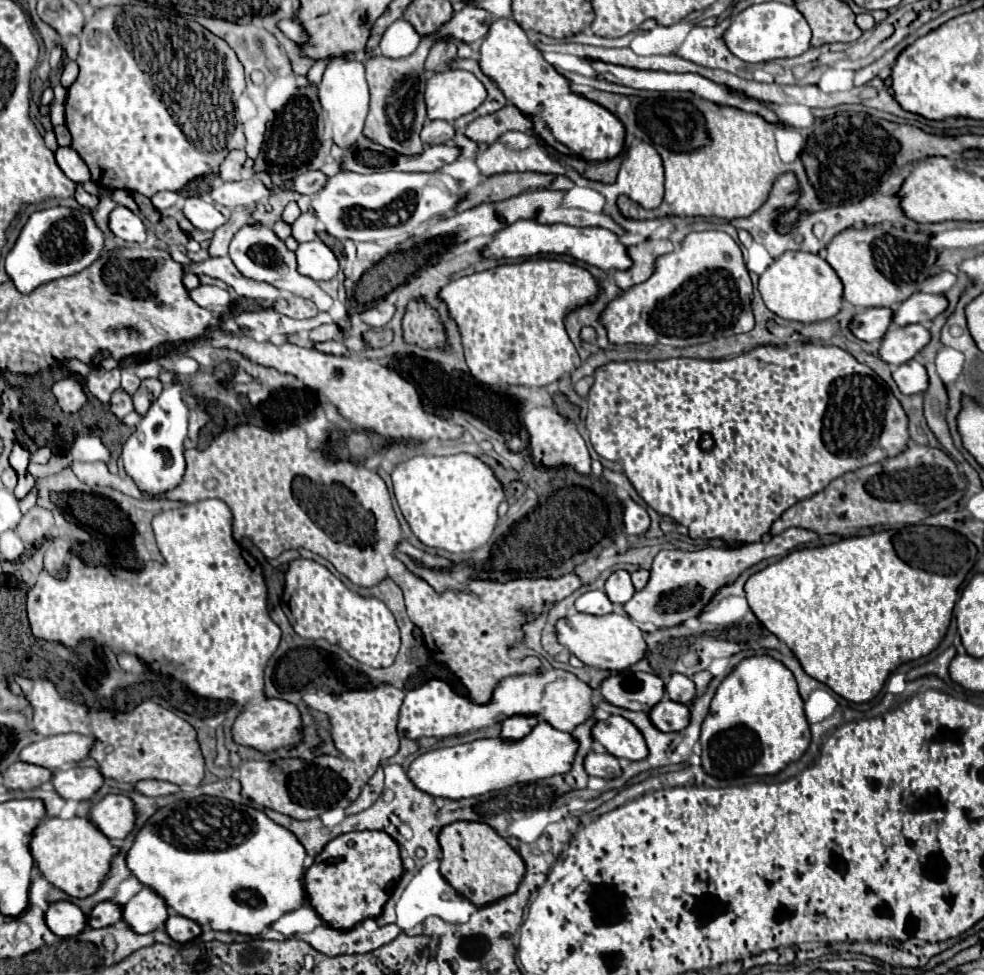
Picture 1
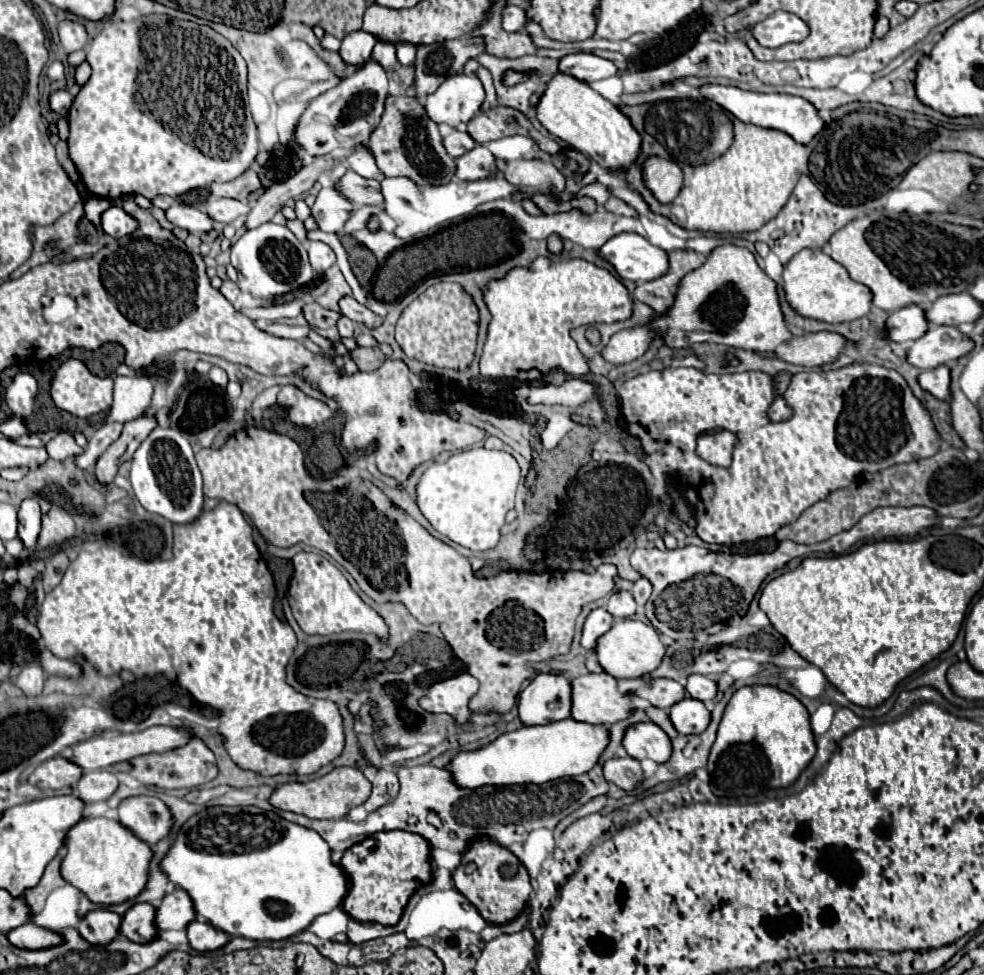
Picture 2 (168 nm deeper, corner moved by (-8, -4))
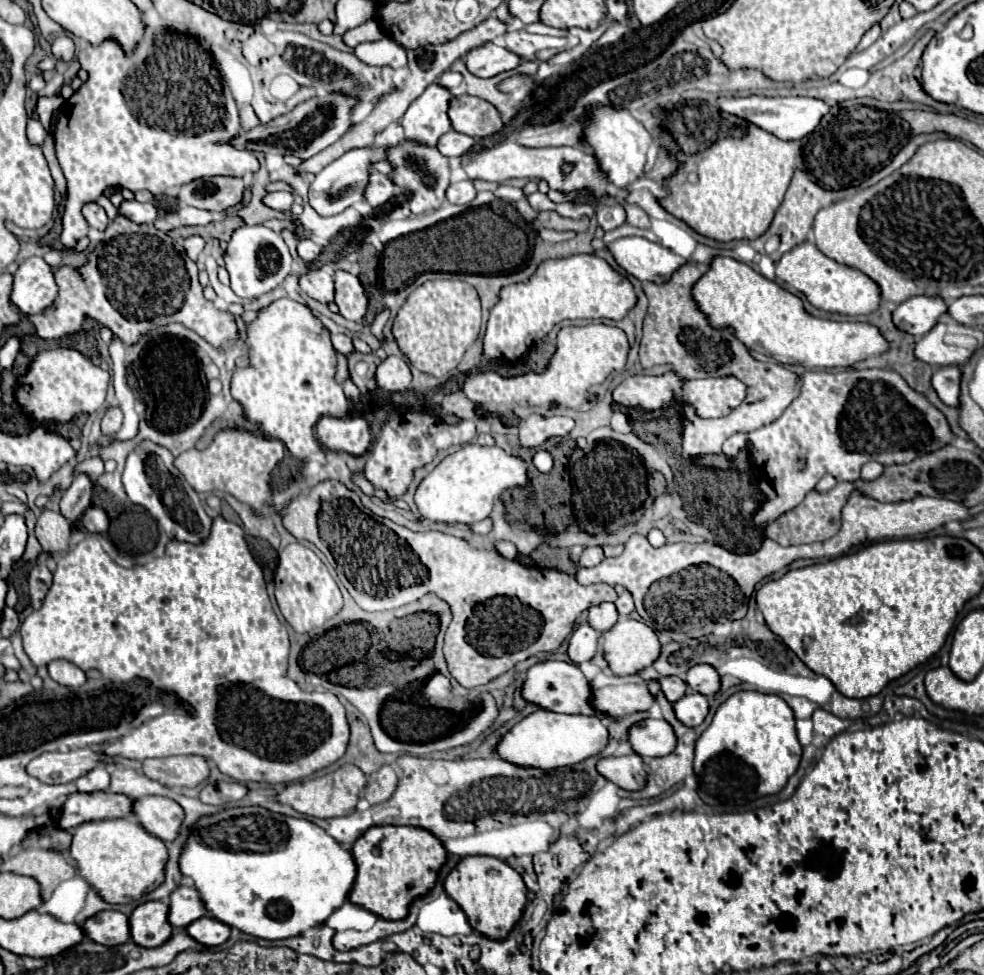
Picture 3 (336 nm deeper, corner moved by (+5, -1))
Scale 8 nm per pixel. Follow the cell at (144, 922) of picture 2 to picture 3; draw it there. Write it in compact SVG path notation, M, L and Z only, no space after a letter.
M148 901L138 905L130 915L132 941L140 947L160 947L170 937L174 927L168 921L168 903Z

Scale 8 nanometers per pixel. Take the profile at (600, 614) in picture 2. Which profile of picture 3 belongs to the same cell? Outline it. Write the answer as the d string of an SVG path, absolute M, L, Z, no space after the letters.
M582 623L570 637L568 657L572 659L572 663L590 661L598 651L598 643L600 643L600 633L596 633L588 623Z

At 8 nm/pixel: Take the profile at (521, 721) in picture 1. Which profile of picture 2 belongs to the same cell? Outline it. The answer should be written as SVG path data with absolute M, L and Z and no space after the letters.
M539 674L521 692L517 706L523 726L543 726L569 718L569 678L563 674Z

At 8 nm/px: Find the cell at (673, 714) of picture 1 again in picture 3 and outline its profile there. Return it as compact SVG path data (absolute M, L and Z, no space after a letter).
M686 693L680 701L674 703L674 711L676 711L676 717L688 725L688 727L696 727L700 725L706 715L708 715L708 699L700 693Z

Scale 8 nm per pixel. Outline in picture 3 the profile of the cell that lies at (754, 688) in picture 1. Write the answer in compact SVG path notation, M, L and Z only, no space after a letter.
M738 691L724 701L710 727L696 741L694 773L700 799L714 811L724 813L782 791L802 757L794 721L788 703L772 693Z

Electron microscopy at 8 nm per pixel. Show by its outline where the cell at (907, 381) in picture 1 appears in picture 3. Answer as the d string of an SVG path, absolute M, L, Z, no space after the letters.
M956 365L940 367L932 377L932 387L940 395L940 399L950 407L960 405L960 379L962 379L962 369Z

